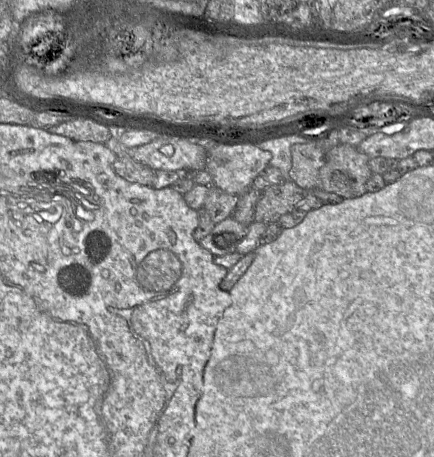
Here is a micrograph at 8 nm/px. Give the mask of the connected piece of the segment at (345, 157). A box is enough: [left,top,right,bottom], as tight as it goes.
[318,144,372,199]

